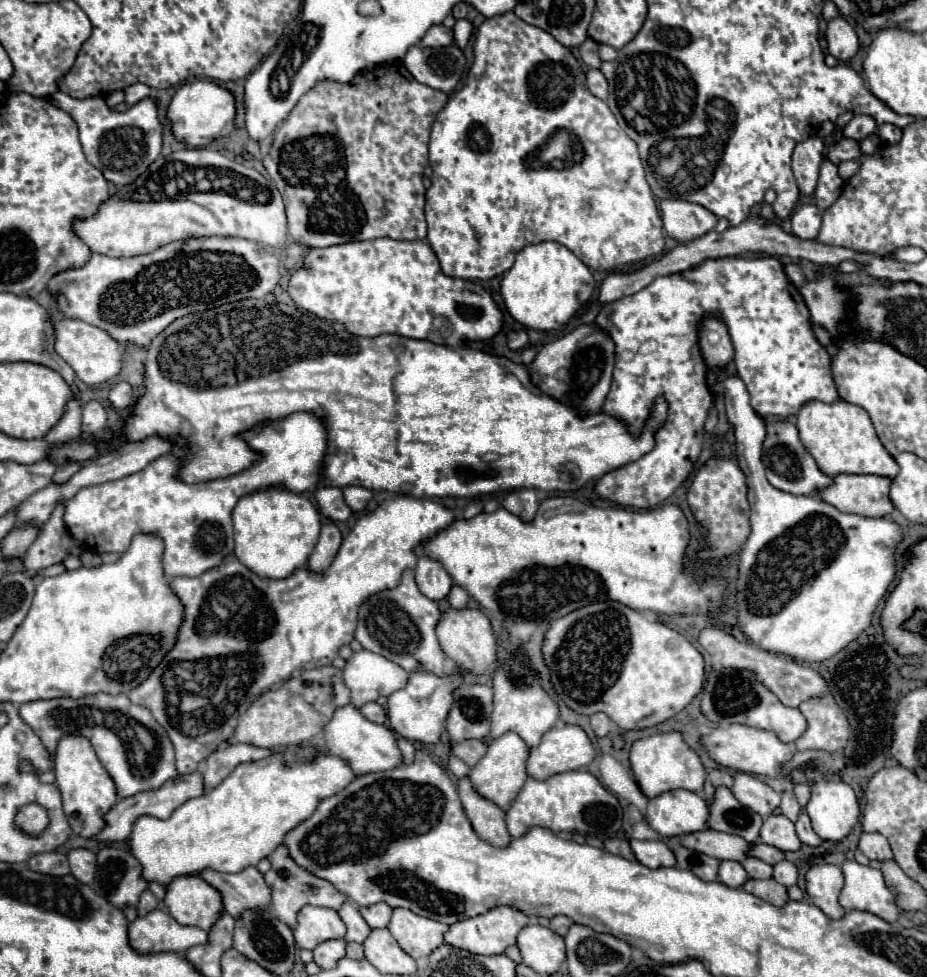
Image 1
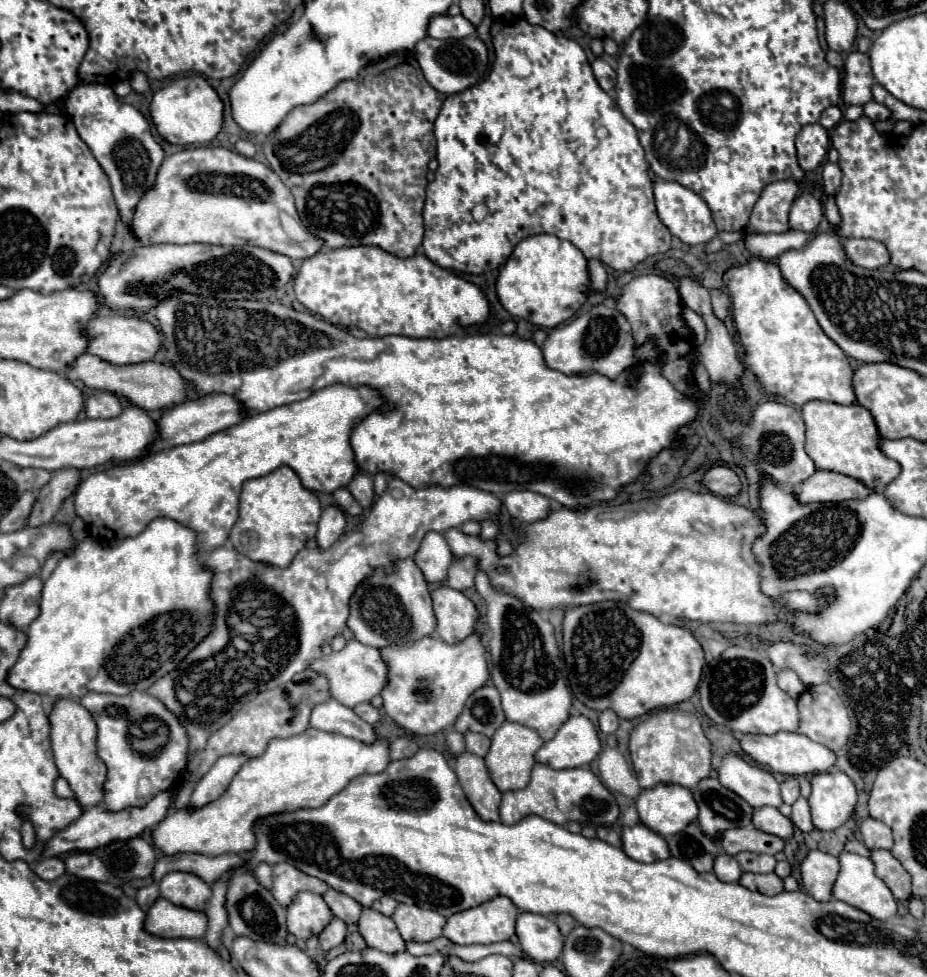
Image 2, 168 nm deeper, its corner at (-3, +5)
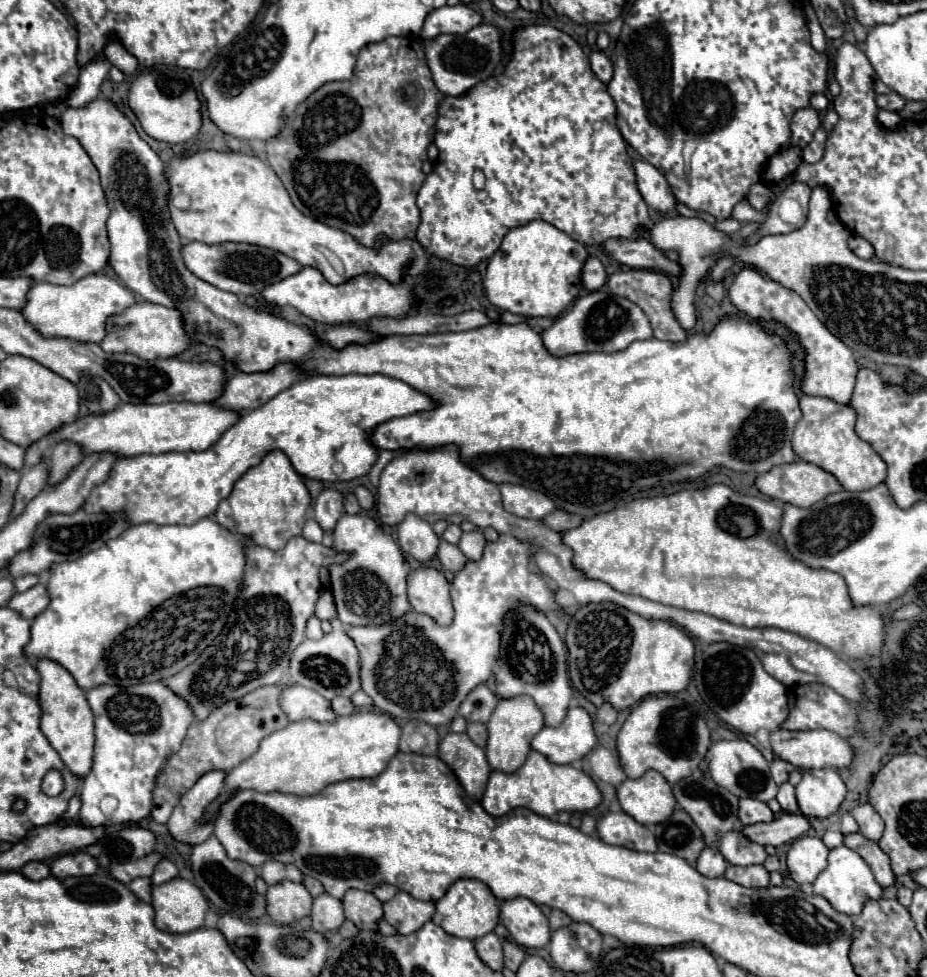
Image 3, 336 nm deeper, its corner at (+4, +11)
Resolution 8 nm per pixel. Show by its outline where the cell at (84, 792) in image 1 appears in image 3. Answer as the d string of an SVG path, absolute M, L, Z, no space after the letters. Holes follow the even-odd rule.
M37 659L35 661L37 671L41 673L41 731L53 745L53 749L61 755L65 765L71 773L75 773L79 779L83 779L91 771L93 761L93 713L85 699L85 691L75 683L73 675L61 667L59 663L51 659Z

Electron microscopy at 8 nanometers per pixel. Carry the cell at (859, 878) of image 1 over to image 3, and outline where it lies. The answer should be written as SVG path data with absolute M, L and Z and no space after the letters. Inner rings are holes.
M841 845L841 847L835 847L829 851L829 865L813 881L813 893L827 899L835 911L853 917L853 915L861 913L865 901L881 897L881 885L875 881L871 869L863 861L863 857L855 851L851 851L849 847Z

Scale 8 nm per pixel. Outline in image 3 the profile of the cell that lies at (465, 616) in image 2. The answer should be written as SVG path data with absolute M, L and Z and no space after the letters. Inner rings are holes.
M417 567L407 577L407 597L417 613L431 615L439 625L449 625L453 619L453 605L449 597L449 583L441 571L433 567Z

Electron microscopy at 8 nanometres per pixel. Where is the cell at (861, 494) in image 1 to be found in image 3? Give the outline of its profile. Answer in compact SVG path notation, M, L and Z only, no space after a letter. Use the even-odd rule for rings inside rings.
M799 459L793 461L793 463L771 467L767 473L757 475L755 487L763 495L767 495L769 499L773 499L777 503L789 503L789 505L797 505L797 507L811 507L813 503L825 499L829 493L841 491L841 483L831 473L823 471L821 467L817 467L813 463L805 463L805 461L799 461Z

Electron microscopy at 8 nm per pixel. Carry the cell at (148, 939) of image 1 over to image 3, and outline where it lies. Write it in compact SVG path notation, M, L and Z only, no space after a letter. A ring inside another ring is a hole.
M181 877L153 887L155 925L167 933L189 933L203 927L209 903L205 895Z

